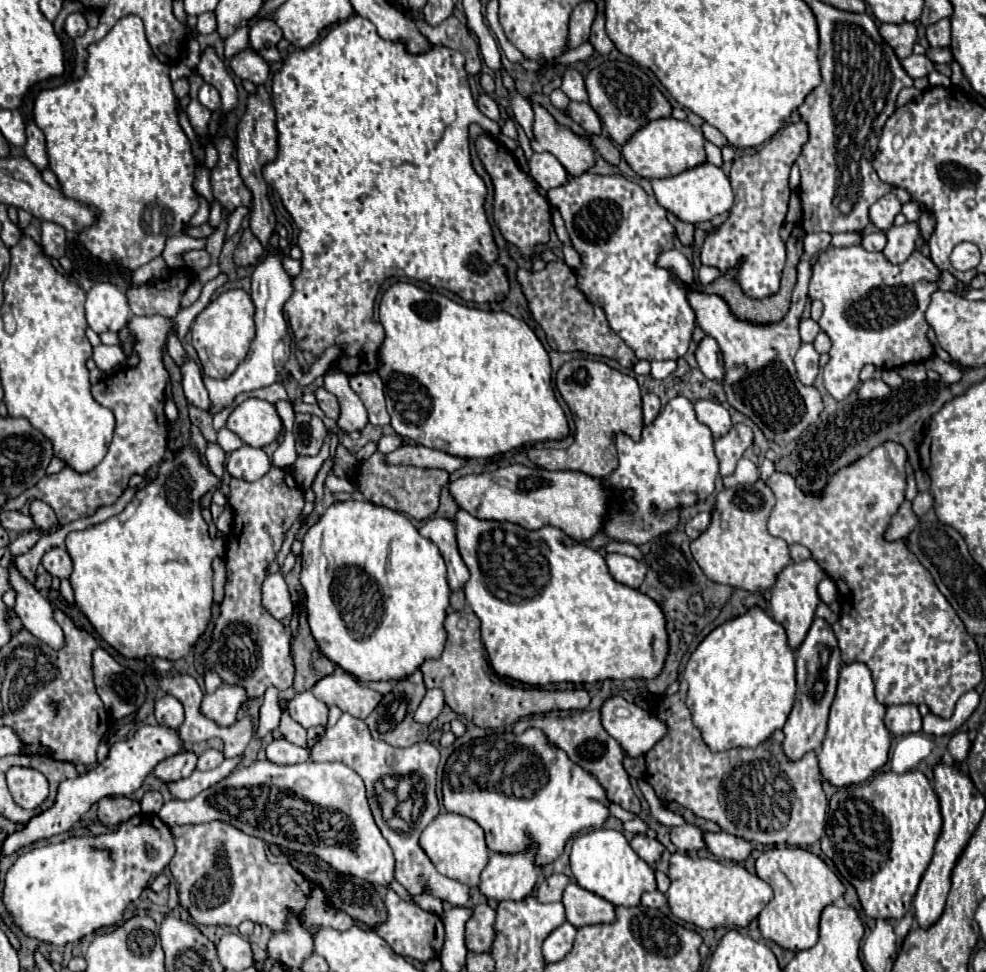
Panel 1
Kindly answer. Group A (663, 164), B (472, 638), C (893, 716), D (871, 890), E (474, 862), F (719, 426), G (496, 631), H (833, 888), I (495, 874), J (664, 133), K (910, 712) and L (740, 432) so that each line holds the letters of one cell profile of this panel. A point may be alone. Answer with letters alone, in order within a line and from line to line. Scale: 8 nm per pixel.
A J
B
C K
D
E
F
G
H
I
L

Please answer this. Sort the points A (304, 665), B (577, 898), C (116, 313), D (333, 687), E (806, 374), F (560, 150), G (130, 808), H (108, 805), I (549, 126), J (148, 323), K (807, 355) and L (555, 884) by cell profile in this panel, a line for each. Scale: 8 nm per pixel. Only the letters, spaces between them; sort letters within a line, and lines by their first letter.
A
B
C
D
E K
F I
G H
J
L

